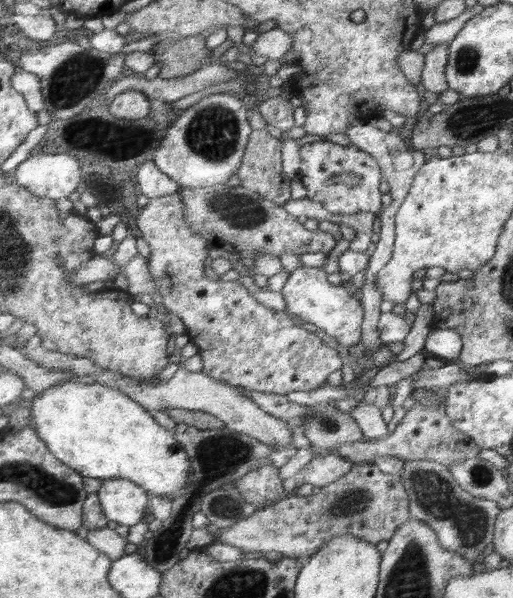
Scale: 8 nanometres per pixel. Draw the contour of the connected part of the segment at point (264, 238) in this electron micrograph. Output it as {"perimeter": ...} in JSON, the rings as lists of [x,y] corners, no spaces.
{"perimeter":[[[225,182],[201,188],[180,186],[177,192],[185,203],[182,217],[189,230],[204,238],[210,248],[225,248],[237,255],[247,271],[255,272],[255,261],[259,255],[273,255],[278,258],[289,252],[297,255],[324,252],[328,255],[337,244],[332,235],[321,229],[309,232],[283,206],[241,185],[232,187]]]}

